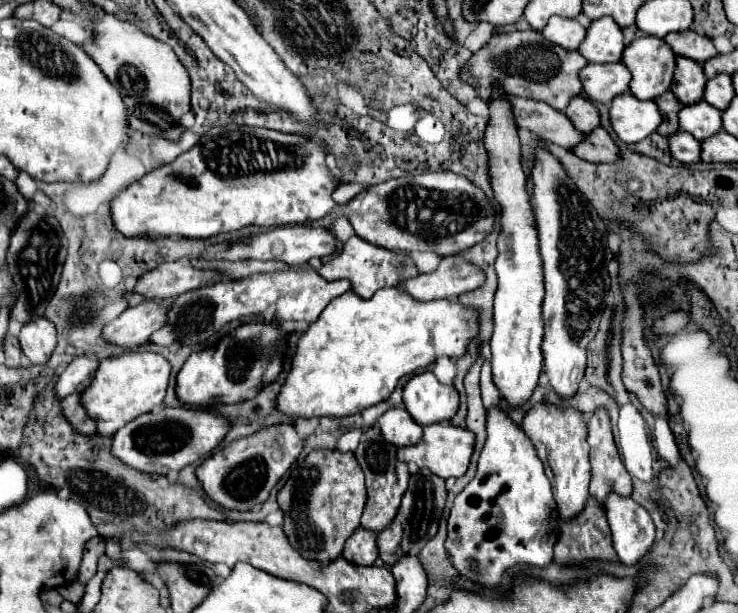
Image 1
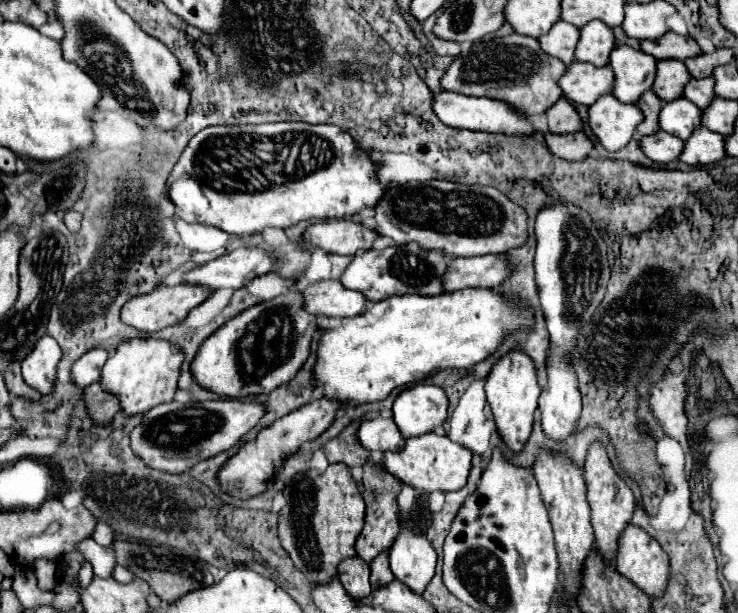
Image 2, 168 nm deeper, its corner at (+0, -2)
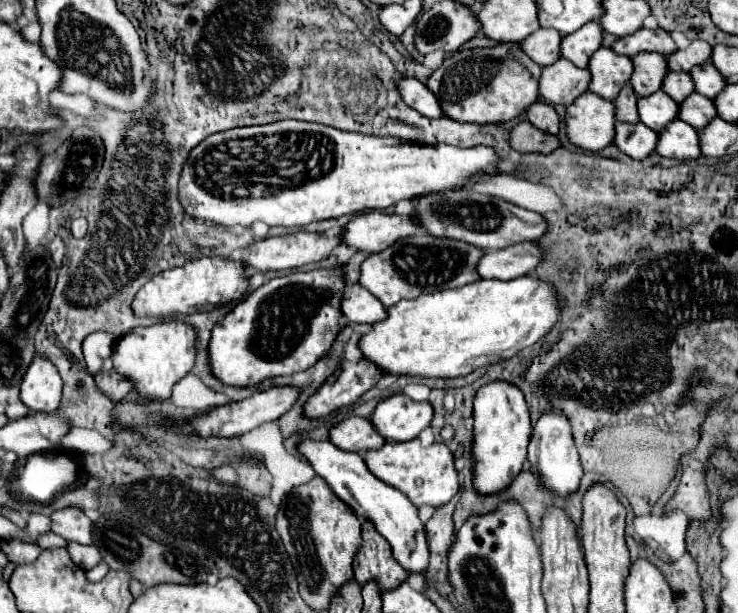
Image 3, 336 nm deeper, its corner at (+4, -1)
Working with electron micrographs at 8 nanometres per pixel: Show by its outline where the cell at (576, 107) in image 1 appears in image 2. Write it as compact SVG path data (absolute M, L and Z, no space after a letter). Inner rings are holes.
M558 100L548 112L548 128L554 134L574 134L582 130L582 118L568 100Z

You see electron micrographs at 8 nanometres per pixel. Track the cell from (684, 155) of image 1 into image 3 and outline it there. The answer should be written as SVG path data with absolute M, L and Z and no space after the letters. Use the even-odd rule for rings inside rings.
M616 121L614 131L614 145L632 159L644 159L656 149L658 135L650 127L644 127L644 123Z

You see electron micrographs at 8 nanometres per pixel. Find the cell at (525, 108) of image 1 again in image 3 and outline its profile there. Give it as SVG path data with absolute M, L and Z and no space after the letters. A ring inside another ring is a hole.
M400 77L396 81L396 89L400 93L400 97L404 99L404 103L412 109L416 109L418 113L426 115L426 117L434 117L434 119L442 119L442 109L436 101L436 97L428 91L428 87L424 83L420 83L418 79L412 77Z

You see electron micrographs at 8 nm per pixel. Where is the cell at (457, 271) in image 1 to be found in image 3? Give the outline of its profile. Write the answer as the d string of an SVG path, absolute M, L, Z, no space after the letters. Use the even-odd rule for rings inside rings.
M524 241L484 255L478 263L478 273L482 279L516 279L534 271L540 261L540 247L534 241Z

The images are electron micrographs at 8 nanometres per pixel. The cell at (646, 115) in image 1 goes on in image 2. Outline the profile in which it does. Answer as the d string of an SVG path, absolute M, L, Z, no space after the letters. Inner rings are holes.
M606 94L602 98L598 98L592 106L590 106L590 128L596 134L596 138L602 142L602 146L610 152L624 148L630 140L632 134L636 130L636 126L644 120L644 114L640 112L640 108L636 104L624 104L620 100L616 100L616 96Z

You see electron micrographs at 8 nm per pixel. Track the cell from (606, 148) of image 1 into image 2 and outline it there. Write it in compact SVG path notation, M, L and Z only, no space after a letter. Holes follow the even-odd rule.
M546 132L544 138L546 138L546 144L552 150L552 154L556 154L556 156L560 156L564 160L580 162L580 160L588 158L588 154L594 150L592 138L588 138L584 132L562 134L562 136Z

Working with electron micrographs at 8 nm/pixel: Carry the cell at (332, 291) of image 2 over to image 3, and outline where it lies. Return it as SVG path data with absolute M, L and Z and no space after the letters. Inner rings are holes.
M346 285L342 313L354 323L378 323L386 315L386 307L362 285Z

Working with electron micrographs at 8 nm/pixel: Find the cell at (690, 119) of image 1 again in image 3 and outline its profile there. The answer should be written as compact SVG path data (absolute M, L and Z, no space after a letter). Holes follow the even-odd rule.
M656 91L638 99L638 115L646 127L658 133L664 129L664 125L678 117L678 103L664 95L664 91Z

